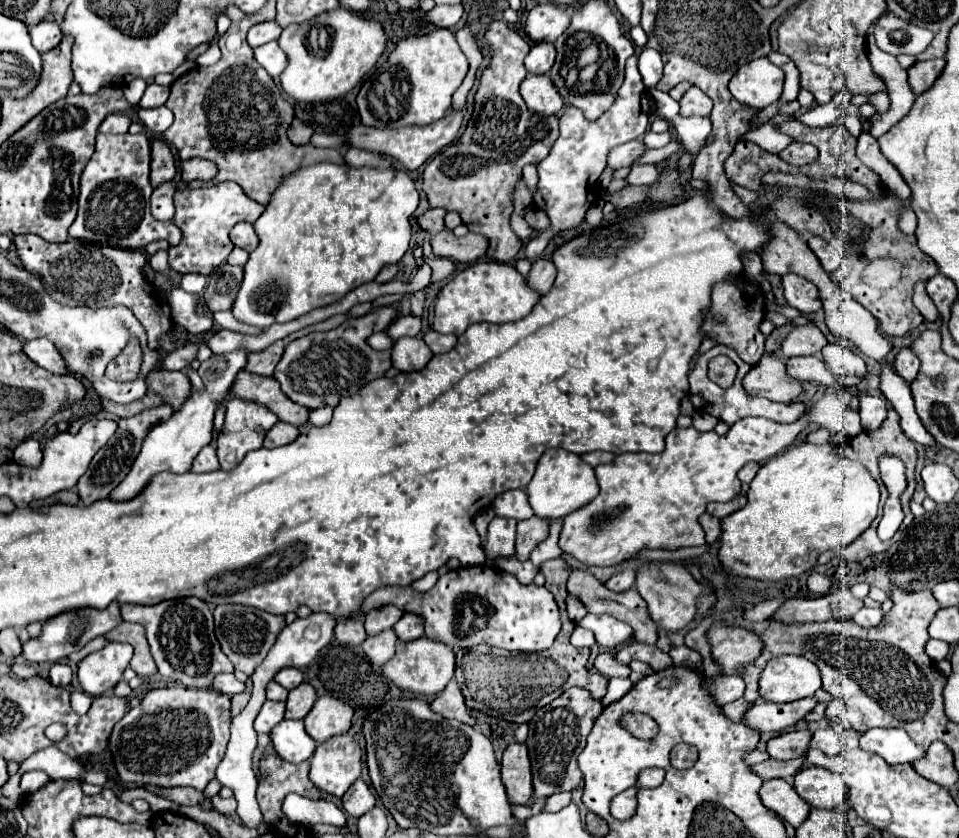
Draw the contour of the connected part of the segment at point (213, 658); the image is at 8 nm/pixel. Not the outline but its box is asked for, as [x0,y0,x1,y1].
[121,596,233,688]

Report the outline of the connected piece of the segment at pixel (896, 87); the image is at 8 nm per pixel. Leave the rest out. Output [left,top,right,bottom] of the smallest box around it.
[867,26,915,138]

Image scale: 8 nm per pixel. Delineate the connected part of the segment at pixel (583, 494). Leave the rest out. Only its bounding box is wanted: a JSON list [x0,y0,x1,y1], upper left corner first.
[525,450,599,520]

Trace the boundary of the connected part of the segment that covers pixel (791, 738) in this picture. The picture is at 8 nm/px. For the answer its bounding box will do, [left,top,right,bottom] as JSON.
[767,730,811,760]

